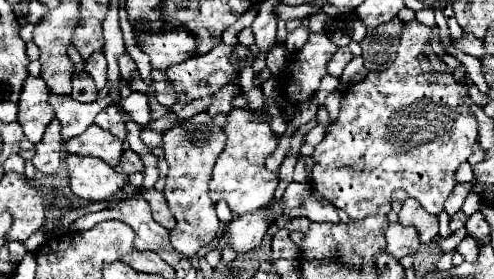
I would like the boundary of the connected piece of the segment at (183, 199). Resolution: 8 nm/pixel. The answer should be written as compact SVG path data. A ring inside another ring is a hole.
M197 113L185 125L169 129L163 135L163 151L169 163L169 173L165 177L167 187L163 195L177 223L171 229L169 239L171 245L187 257L197 255L199 249L203 249L221 235L221 221L217 219L215 205L209 199L209 177L213 165L217 163L217 157L223 151L223 145L225 133L221 133L221 127L215 127L211 123L211 117L207 113Z

